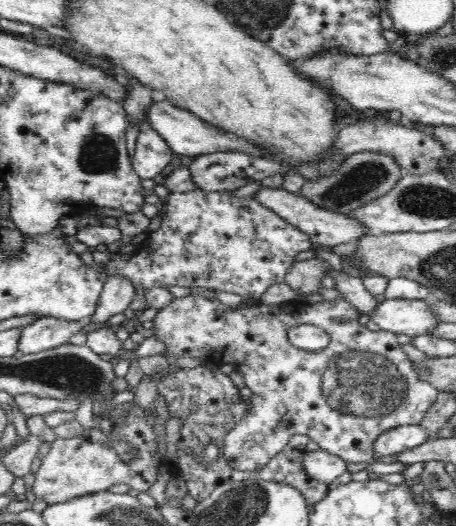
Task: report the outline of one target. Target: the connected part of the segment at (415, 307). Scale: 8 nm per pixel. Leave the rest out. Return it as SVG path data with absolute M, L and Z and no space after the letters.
M385 299L369 319L381 330L413 337L426 333L430 335L433 328L440 324L433 312L427 300Z

